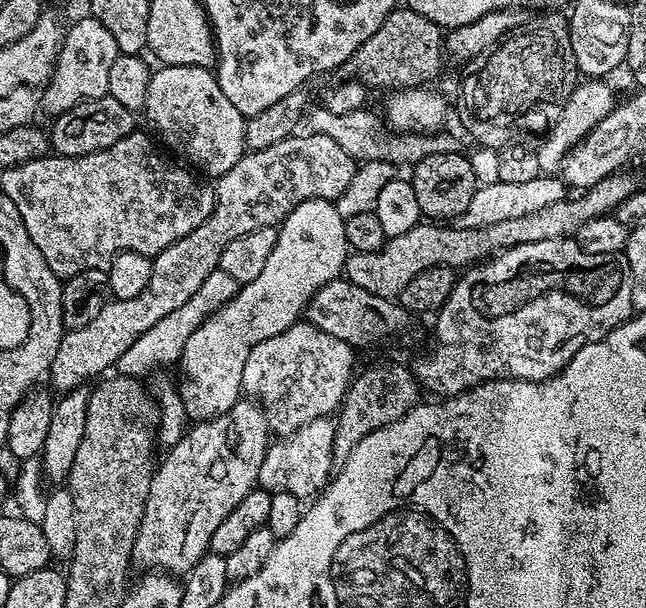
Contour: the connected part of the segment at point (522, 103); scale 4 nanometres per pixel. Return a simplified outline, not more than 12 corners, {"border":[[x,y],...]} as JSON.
{"border":[[568,16],[467,61],[460,124],[499,150],[551,128],[582,73]]}

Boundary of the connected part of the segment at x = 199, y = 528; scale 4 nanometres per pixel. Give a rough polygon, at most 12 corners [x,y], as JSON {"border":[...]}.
{"border":[[241,398],[155,465],[132,551],[187,574],[257,487],[264,409]]}

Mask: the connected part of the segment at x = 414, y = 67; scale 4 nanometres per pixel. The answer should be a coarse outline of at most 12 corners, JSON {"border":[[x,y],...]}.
{"border":[[407,6],[338,72],[373,88],[419,88],[446,61],[439,24]]}

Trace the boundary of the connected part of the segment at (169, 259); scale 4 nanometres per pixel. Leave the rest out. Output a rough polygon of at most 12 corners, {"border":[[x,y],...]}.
{"border":[[326,134],[245,151],[150,286],[65,331],[47,382],[95,381],[194,298],[234,238],[335,202],[357,161]]}

